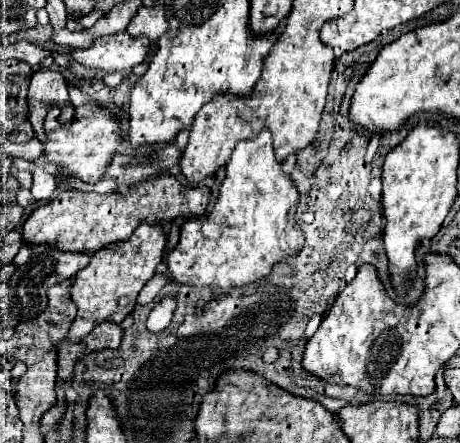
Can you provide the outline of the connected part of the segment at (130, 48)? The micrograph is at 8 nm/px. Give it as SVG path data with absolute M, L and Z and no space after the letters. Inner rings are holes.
M126 31L100 37L94 41L90 49L76 49L70 53L74 61L78 61L84 67L100 69L106 73L128 73L132 67L144 61L148 53L148 39L134 39Z

